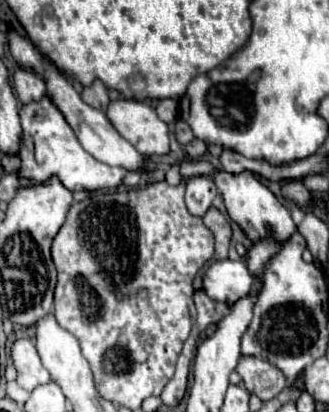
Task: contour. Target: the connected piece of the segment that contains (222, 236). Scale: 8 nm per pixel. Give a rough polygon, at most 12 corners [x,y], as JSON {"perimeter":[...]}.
{"perimeter":[[217,208],[203,216],[215,236],[215,260],[225,260],[231,222]]}

